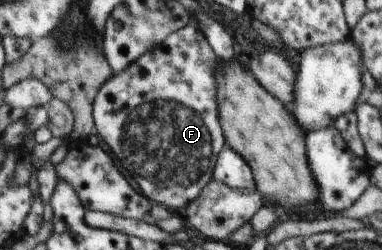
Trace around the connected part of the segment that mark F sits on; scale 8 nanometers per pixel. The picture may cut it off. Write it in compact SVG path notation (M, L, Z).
M190 23L170 33L162 43L146 51L124 71L113 73L112 79L108 79L94 97L92 117L101 144L118 159L126 157L136 175L150 179L152 183L140 183L140 193L152 203L167 208L171 214L180 214L213 181L214 163L226 143L218 122L216 70L219 63L199 26Z

